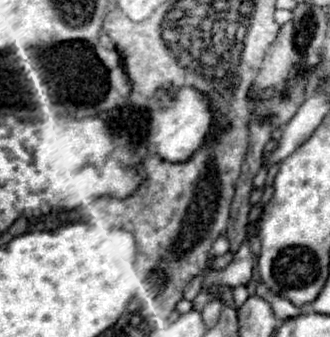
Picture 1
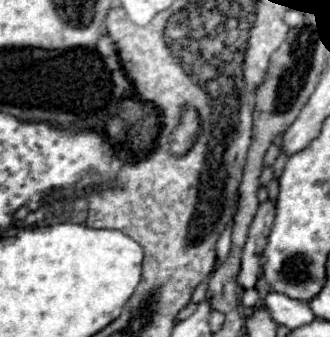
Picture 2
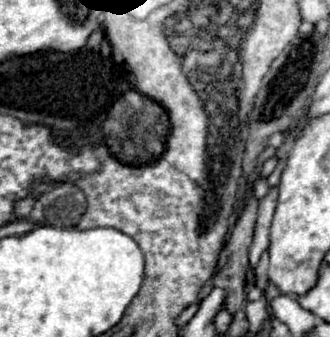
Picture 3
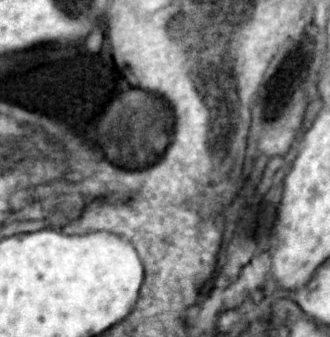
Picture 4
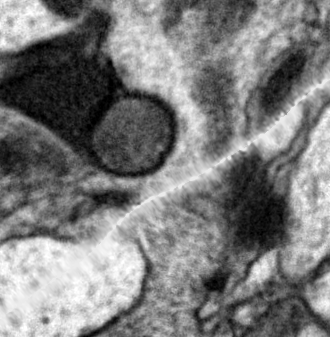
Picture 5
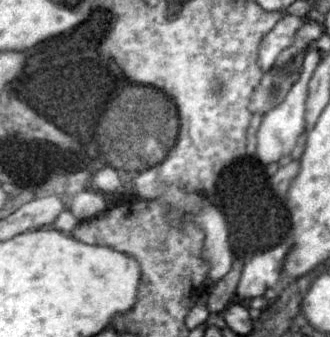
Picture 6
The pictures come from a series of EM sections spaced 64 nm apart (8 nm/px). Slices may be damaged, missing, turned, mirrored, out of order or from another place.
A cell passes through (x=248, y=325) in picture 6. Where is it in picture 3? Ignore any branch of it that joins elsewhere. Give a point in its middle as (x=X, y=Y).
(x=223, y=322)

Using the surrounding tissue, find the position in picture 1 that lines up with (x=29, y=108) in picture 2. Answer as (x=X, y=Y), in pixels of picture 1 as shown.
(x=32, y=111)

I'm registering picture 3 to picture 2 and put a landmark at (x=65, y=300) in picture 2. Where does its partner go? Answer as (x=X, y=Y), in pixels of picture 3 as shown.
(x=66, y=301)

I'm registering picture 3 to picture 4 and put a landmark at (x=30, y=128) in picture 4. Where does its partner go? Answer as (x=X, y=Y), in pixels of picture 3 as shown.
(x=34, y=130)

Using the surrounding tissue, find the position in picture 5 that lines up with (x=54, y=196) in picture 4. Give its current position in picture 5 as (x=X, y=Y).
(x=47, y=198)

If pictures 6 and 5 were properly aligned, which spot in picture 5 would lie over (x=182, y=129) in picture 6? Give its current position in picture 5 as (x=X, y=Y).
(x=178, y=136)

